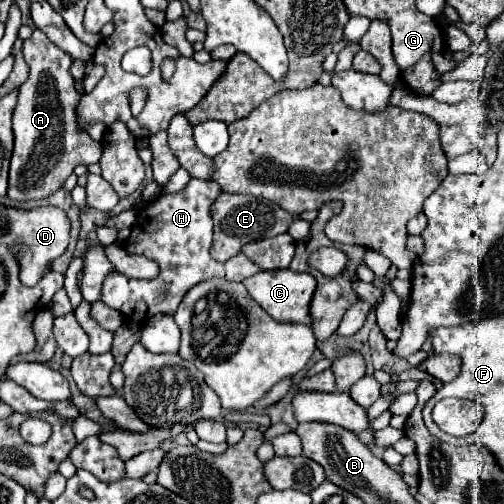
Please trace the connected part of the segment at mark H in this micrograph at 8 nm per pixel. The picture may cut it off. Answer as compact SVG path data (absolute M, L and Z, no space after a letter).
M191 178L185 190L165 194L155 202L145 204L141 208L143 212L139 210L137 222L131 226L131 238L125 242L125 250L131 254L143 254L145 258L153 258L161 268L159 276L153 280L133 280L113 272L103 284L103 302L123 312L127 322L145 324L155 314L175 314L187 290L203 280L219 276L225 280L243 282L251 274L259 272L259 266L243 254L237 254L227 262L217 262L211 258L213 222L209 212L213 200L219 194L221 188L219 184L215 184L215 180Z

